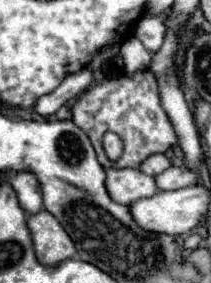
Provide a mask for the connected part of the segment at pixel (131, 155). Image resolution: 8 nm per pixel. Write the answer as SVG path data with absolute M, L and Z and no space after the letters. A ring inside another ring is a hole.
M151 70L135 72L133 76L127 76L125 72L107 72L103 80L95 82L89 90L85 90L75 106L71 108L73 124L79 126L91 140L97 160L101 166L117 166L117 168L139 168L149 156L161 154L167 148L173 148L177 144L175 130L171 128L171 122L167 120L167 114L163 112L159 104L159 92L155 84L155 76ZM115 132L123 140L123 156L113 164L105 152L103 152L103 134Z

